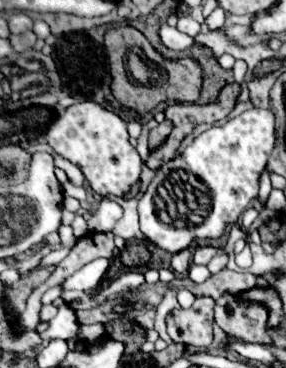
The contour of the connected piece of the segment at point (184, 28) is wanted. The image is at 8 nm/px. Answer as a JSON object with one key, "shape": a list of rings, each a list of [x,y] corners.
{"shape":[[[183,16],[183,18],[179,18],[177,28],[179,28],[181,32],[189,34],[191,38],[195,38],[195,36],[199,34],[199,30],[201,30],[201,24],[199,24],[199,22],[195,22],[191,16]]]}

